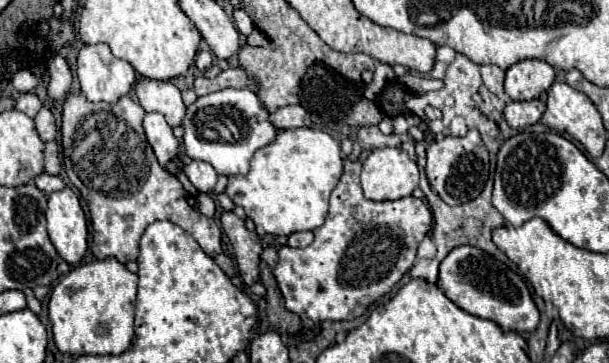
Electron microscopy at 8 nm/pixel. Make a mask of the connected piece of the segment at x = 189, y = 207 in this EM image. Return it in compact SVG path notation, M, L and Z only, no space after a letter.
M71 92L63 104L63 166L71 184L87 202L95 258L105 260L115 256L119 262L139 258L139 240L155 220L169 220L191 234L205 254L215 258L221 254L221 230L213 218L197 210L197 200L183 190L179 180L159 166L141 126L145 110L129 96L117 104L93 104L81 98L81 92Z

